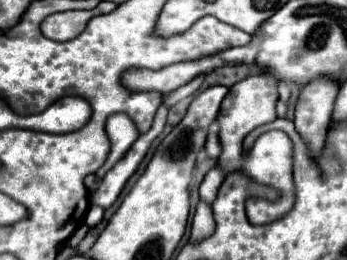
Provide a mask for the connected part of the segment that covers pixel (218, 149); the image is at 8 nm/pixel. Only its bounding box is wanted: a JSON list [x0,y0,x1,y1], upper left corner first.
[205,133,222,159]

